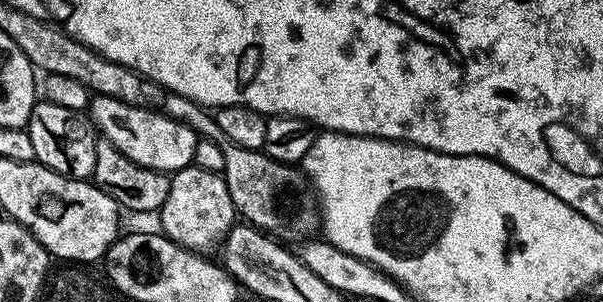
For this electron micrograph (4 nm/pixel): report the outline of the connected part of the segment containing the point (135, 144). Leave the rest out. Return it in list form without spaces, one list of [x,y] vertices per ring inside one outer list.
[[[96,94],[90,102],[90,117],[99,133],[134,164],[161,172],[175,172],[193,165],[198,135],[184,122],[168,118],[157,110],[131,106],[117,98]]]

